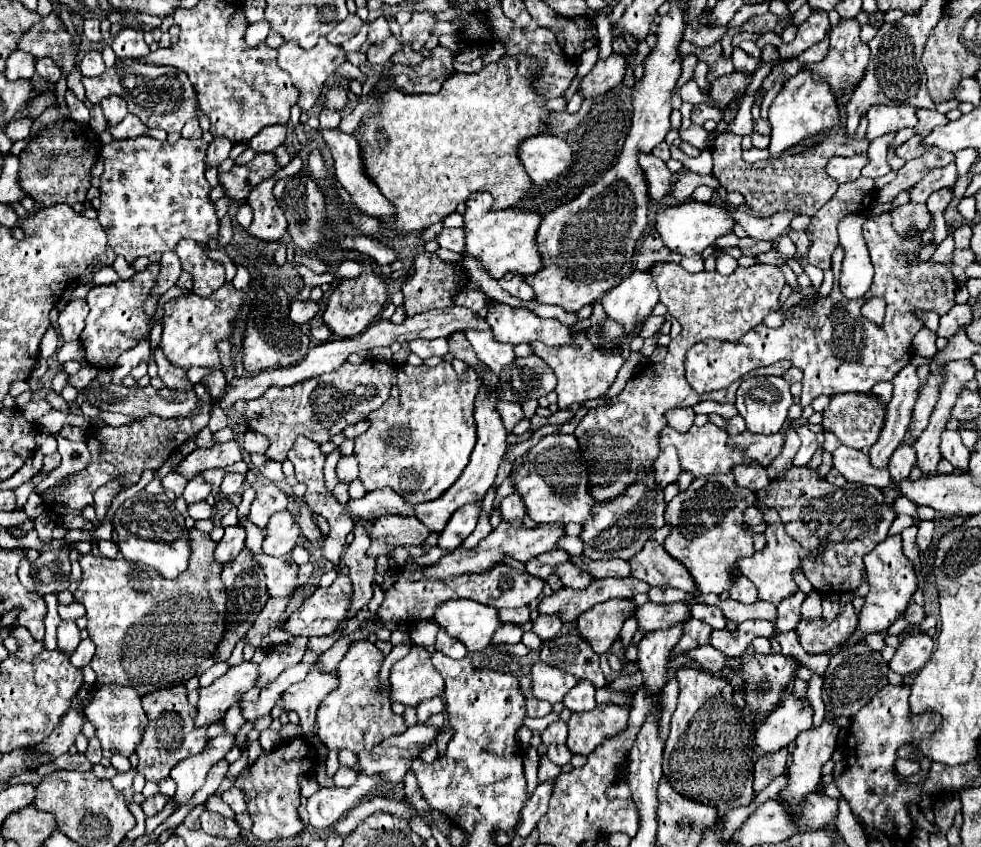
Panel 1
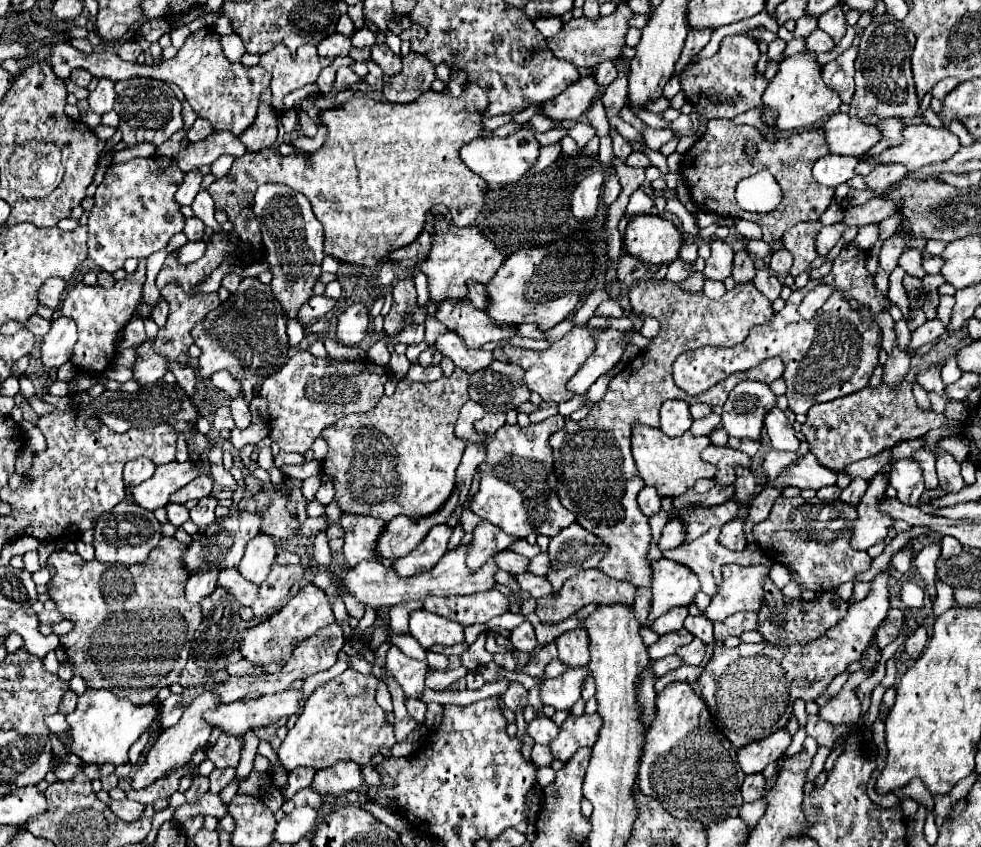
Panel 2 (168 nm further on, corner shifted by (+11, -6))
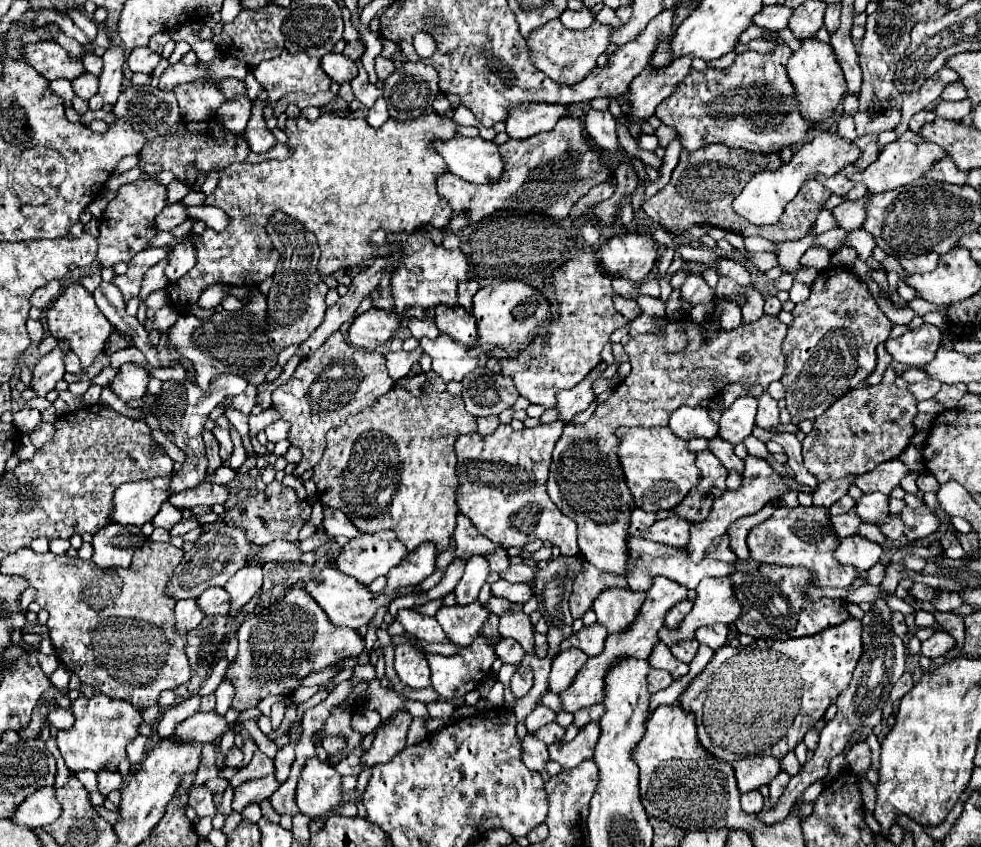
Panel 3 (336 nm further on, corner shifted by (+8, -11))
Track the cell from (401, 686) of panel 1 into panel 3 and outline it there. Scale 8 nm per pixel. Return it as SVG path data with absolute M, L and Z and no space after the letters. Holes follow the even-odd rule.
M398 644L394 648L394 668L406 686L414 690L430 686L428 662L424 654L414 650L410 644Z

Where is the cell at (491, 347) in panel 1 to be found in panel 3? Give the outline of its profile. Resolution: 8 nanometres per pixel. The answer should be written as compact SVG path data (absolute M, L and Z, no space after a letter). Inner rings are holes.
M440 334L438 338L422 338L420 346L432 358L432 370L442 376L444 382L448 380L462 380L468 372L478 368L478 358L468 354L468 348L450 340L450 336Z

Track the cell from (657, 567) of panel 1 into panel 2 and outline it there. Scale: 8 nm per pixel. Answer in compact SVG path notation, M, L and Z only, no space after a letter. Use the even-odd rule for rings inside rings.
M651 279L631 287L629 301L635 315L655 317L659 321L659 333L635 359L631 359L631 363L625 365L619 375L611 379L605 397L593 405L591 413L579 423L567 421L561 431L551 435L549 445L553 449L553 469L557 475L557 495L561 505L573 511L577 523L589 533L597 535L607 547L607 555L599 561L597 569L611 579L631 581L635 587L649 587L651 567L647 563L647 551L651 531L647 517L637 505L637 493L643 489L643 479L639 479L631 455L631 423L659 427L659 407L667 399L683 399L689 405L723 405L729 391L741 381L771 383L779 379L783 373L783 363L761 361L757 367L725 377L721 383L715 383L701 395L687 395L673 381L675 357L705 345L735 347L737 343L743 343L751 327L763 325L771 319L771 301L763 299L755 285L735 287L719 301L713 301L703 293L683 293L677 283Z

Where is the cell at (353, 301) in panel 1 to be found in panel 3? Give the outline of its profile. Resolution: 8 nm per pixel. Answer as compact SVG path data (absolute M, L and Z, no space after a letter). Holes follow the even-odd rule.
M372 308L352 322L348 328L348 340L350 344L364 348L364 350L376 350L380 344L388 342L398 328L396 314L386 314L384 310Z

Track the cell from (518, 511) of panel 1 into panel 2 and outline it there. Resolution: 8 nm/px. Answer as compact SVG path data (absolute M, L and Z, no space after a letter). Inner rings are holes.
M481 521L475 531L473 531L473 539L469 543L469 553L467 553L467 569L469 573L475 573L477 569L481 569L487 559L491 559L497 551L503 551L509 547L509 543L513 543L515 539L511 539L511 535L503 535L503 531L499 531L499 527L491 527L491 523Z

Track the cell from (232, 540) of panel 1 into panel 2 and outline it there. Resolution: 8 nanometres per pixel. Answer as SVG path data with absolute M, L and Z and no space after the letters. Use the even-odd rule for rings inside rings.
M203 571L203 575L193 575L189 577L187 585L185 585L185 599L191 603L191 605L199 605L203 597L211 595L215 591L215 571Z

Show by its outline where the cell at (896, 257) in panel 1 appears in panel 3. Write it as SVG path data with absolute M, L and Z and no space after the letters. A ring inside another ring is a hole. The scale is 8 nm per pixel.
M830 266L818 272L810 290L808 300L794 306L794 320L788 326L788 334L782 344L782 352L786 356L786 374L782 376L782 384L786 390L786 408L792 414L794 424L800 424L802 420L816 420L838 398L854 388L860 388L876 368L876 346L880 344L878 332L890 332L892 328L890 320L880 312L868 286L856 278L850 266Z

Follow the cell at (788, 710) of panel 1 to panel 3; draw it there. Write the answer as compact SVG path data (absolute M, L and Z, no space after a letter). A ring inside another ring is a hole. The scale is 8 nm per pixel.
M746 756L732 762L740 792L758 790L780 772L780 758L774 756Z

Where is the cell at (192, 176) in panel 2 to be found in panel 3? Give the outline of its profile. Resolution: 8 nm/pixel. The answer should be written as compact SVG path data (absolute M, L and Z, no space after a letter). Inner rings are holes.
M182 202L168 204L158 216L156 216L156 226L160 230L172 230L178 224L182 224L188 218L188 206Z

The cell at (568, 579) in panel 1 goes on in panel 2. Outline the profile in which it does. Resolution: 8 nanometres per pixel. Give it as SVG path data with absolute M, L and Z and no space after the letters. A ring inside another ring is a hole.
M523 573L523 575L515 575L515 581L519 585L519 589L527 591L533 599L539 597L547 597L551 595L551 583L547 583L547 579L533 575L533 573Z

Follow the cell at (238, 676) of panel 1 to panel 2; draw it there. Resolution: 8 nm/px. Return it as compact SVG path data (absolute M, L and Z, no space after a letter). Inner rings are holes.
M205 691L201 693L187 709L185 713L181 715L181 719L177 721L177 725L169 727L169 729L163 729L163 733L157 737L157 741L149 747L147 751L147 757L145 757L145 763L135 771L133 775L133 781L131 781L131 787L135 790L145 789L149 785L153 785L157 779L169 775L171 771L177 771L181 767L185 767L193 753L199 751L199 749L205 749L207 747L207 739L211 735L211 727L207 727L207 723L203 723L203 711L207 711L209 707L217 707L219 701L217 697L211 693L211 691Z

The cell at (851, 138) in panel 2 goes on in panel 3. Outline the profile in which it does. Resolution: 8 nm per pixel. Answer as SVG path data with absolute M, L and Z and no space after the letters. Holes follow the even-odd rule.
M820 132L812 142L806 142L802 144L792 160L788 164L784 164L782 168L778 168L776 172L756 172L756 176L744 186L744 190L734 198L734 210L744 216L748 222L752 224L776 224L786 208L786 204L790 200L794 200L794 196L798 194L800 186L804 184L804 180L808 176L816 176L818 172L826 174L826 176L834 176L838 170L844 170L848 164L854 164L854 160L858 160L860 152L858 148L854 148L854 142L852 140L846 140L842 138L838 132Z

